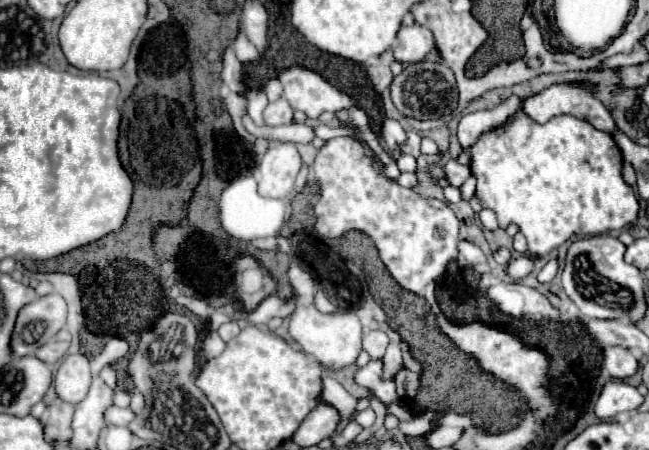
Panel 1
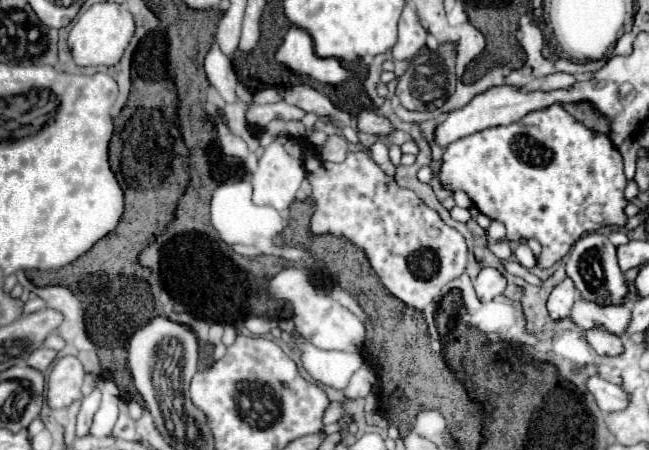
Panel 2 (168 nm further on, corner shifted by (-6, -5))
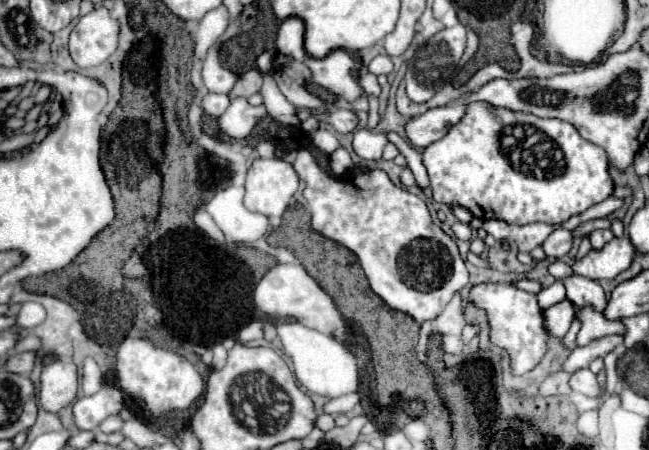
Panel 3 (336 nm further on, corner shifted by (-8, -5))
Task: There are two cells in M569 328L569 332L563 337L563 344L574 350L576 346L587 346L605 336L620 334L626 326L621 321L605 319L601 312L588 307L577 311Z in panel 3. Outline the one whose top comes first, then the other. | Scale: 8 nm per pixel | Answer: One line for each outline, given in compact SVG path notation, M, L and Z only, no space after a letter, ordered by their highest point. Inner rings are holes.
M589 307L577 311L577 317L581 322L581 329L576 338L576 346L579 347L587 346L590 342L605 336L620 334L626 329L621 321L605 319L601 312Z
M576 316L573 318L573 322L571 323L571 327L569 327L569 332L563 337L564 346L568 347L568 349L574 350L576 348L576 338L577 334L579 334L579 330L581 326L580 319Z

